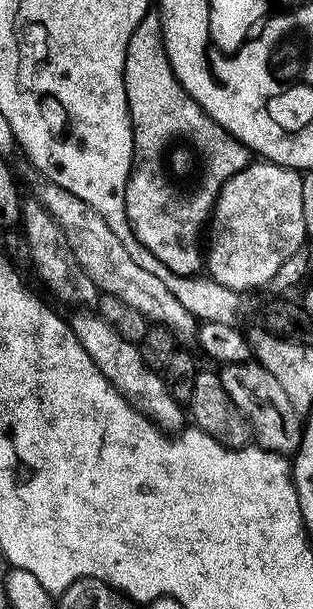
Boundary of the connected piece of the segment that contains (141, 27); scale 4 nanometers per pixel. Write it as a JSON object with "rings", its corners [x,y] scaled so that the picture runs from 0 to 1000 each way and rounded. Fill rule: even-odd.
{"rings":[[[511,28],[460,30],[454,39],[441,39],[441,53],[415,59],[396,130],[428,223],[403,338],[665,338],[687,346],[716,304],[796,273],[799,248],[744,220],[722,217],[722,210],[693,204],[642,177],[633,164],[594,151],[594,144],[581,144],[569,125],[556,125],[556,112],[530,85],[524,36]],[[565,236],[597,236],[629,255],[652,253],[652,294],[639,307],[604,319],[585,319],[559,305],[562,299],[530,278],[530,261]]]}

